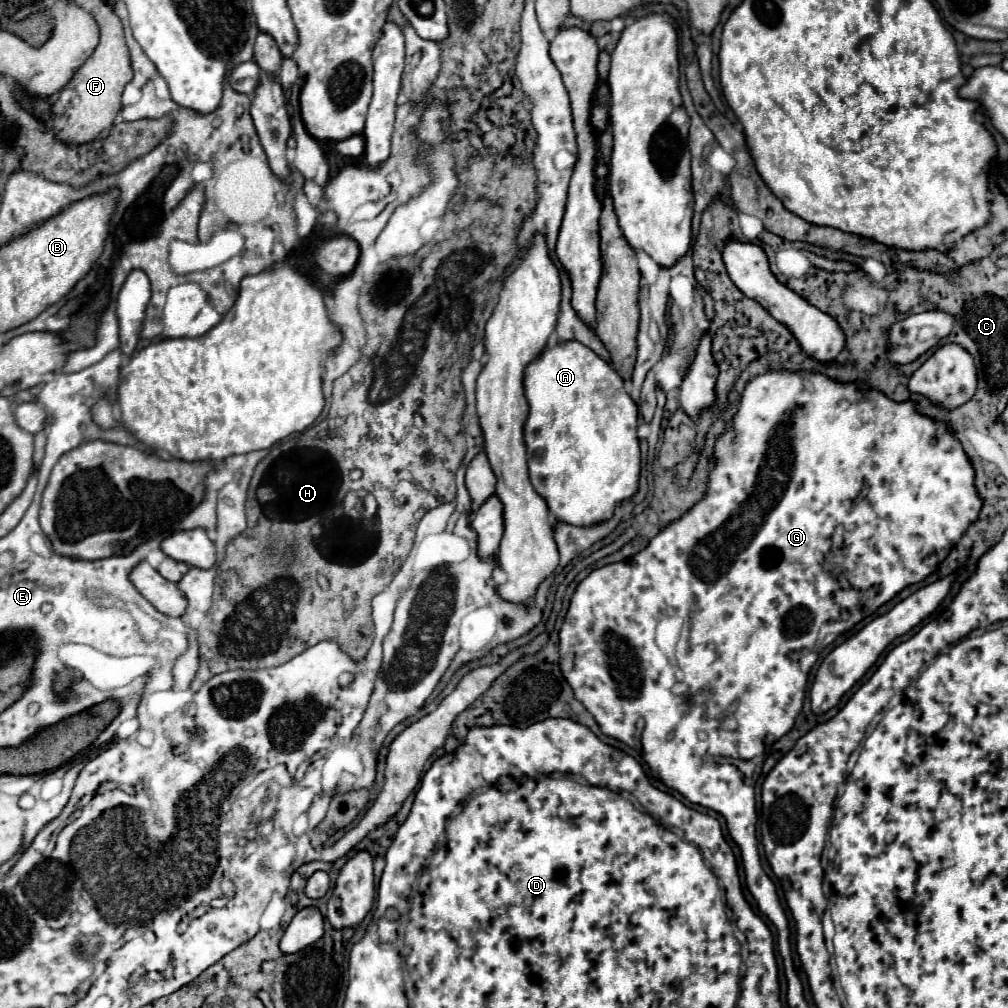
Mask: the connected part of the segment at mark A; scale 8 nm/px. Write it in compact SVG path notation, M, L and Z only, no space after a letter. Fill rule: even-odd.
M560 341L554 347L546 347L534 361L526 365L524 371L524 391L526 399L530 405L530 415L524 425L524 441L528 449L528 467L530 467L530 481L536 489L538 495L542 495L548 503L548 509L556 515L558 521L578 525L578 527L588 527L600 521L606 521L612 517L616 503L630 499L638 491L638 475L640 475L640 447L638 447L638 437L636 437L636 421L638 421L638 409L632 397L624 389L624 381L618 373L614 373L612 365L600 359L592 349L582 345L580 341Z

